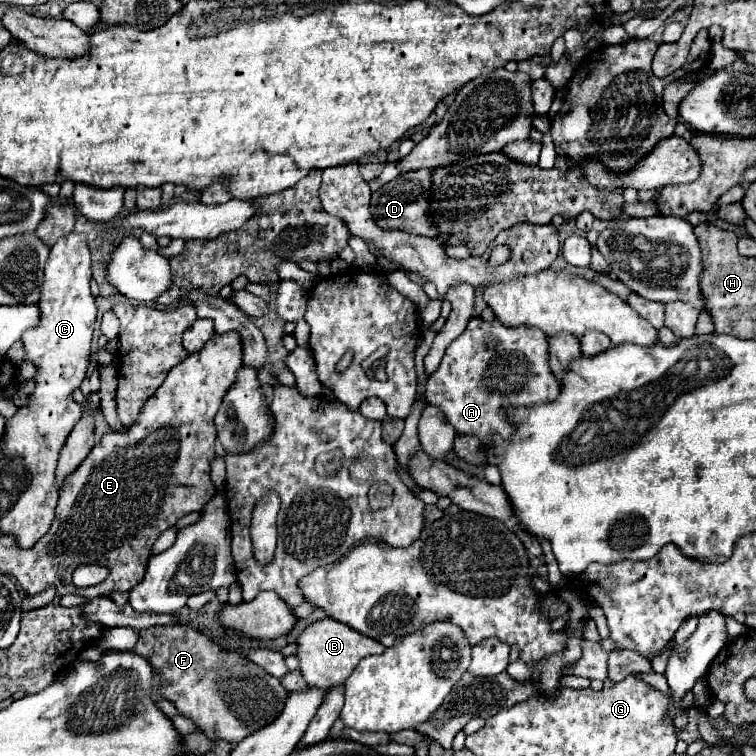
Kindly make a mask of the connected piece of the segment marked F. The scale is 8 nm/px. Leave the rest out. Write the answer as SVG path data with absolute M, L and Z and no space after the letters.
M154 626L140 630L132 654L146 658L160 676L162 698L172 702L178 714L190 718L214 740L240 742L264 728L282 712L288 692L280 680L236 652L226 652L208 636L188 626Z

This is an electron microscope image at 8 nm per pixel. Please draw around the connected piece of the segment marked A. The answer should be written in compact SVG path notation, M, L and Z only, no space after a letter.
M470 318L462 336L458 336L450 348L446 350L440 368L428 378L428 404L438 406L448 422L456 428L458 434L470 434L484 444L490 440L490 434L500 434L502 438L510 438L514 434L514 426L504 420L500 408L506 404L524 404L532 406L538 402L550 402L558 396L560 384L550 372L548 364L548 342L544 332L538 328L506 328L498 320L484 322L482 318Z

